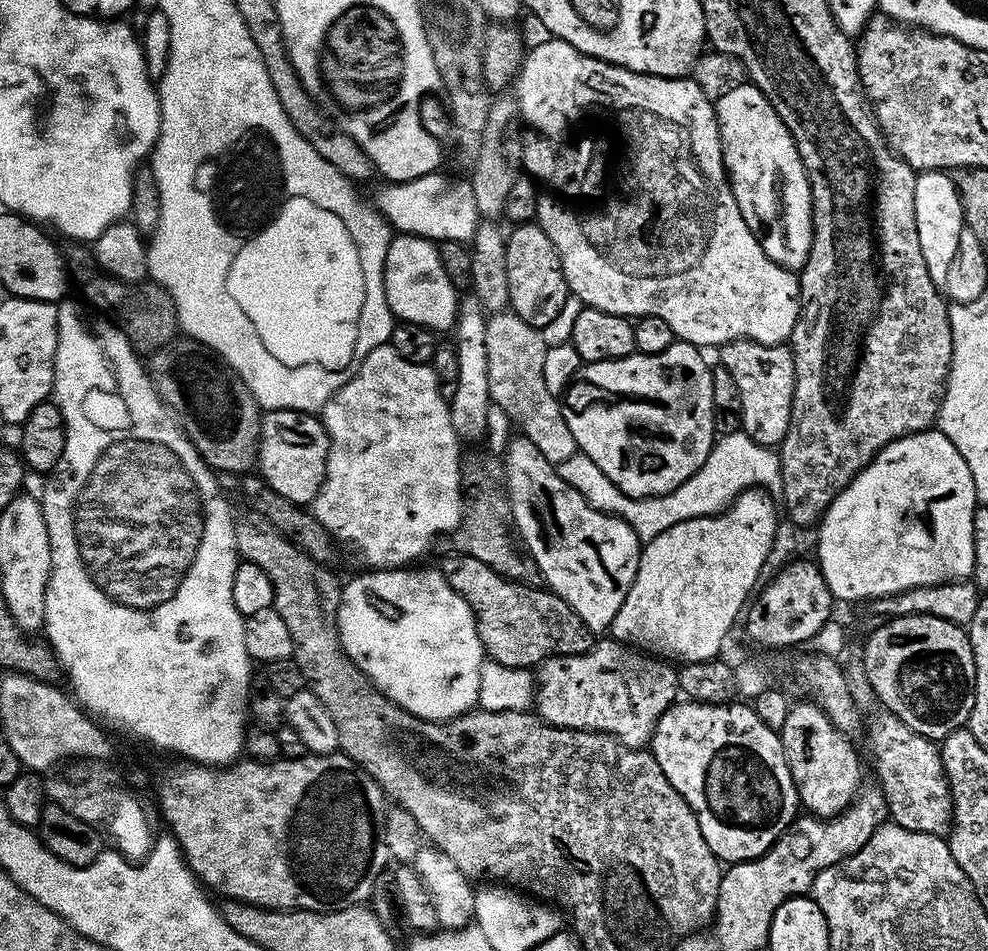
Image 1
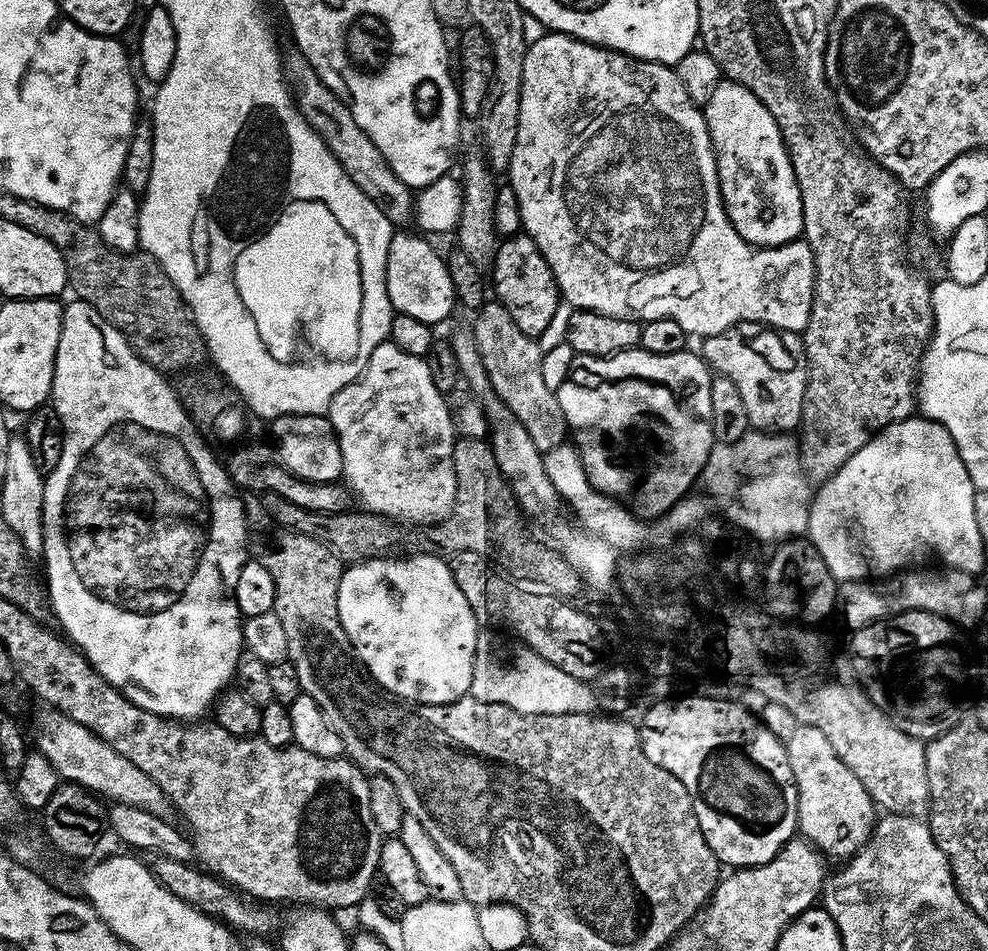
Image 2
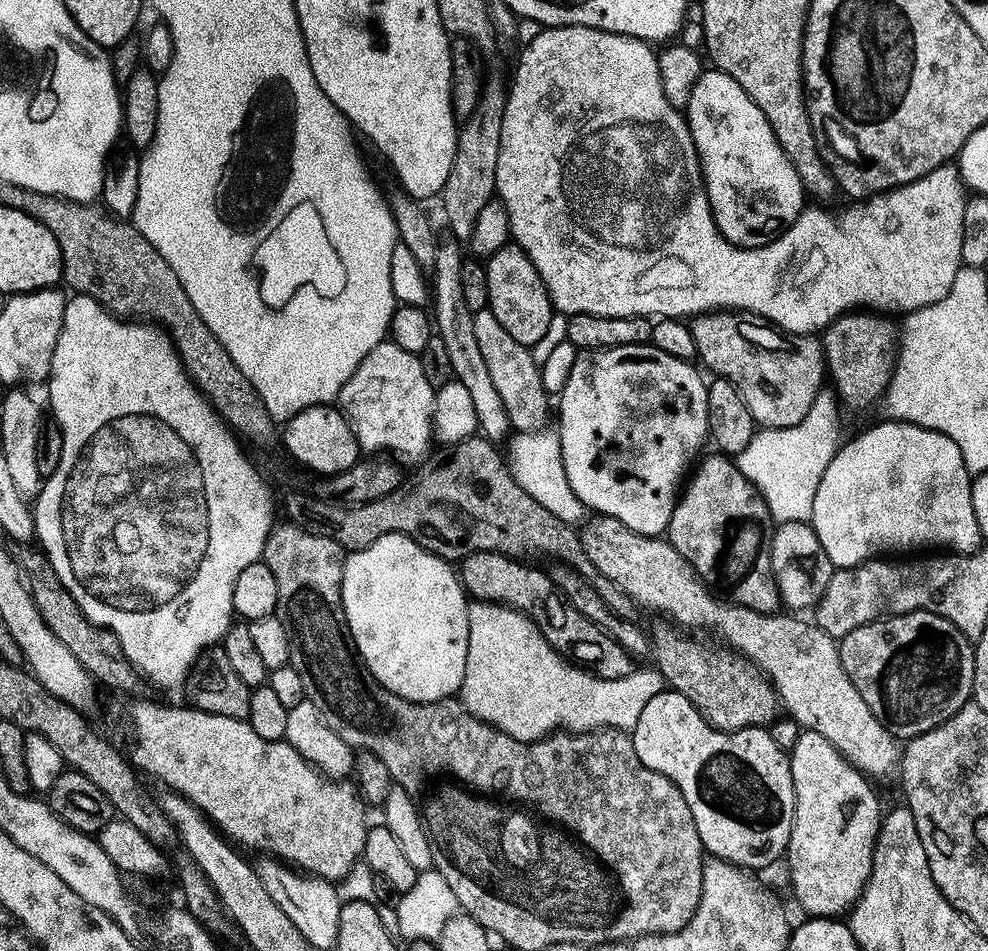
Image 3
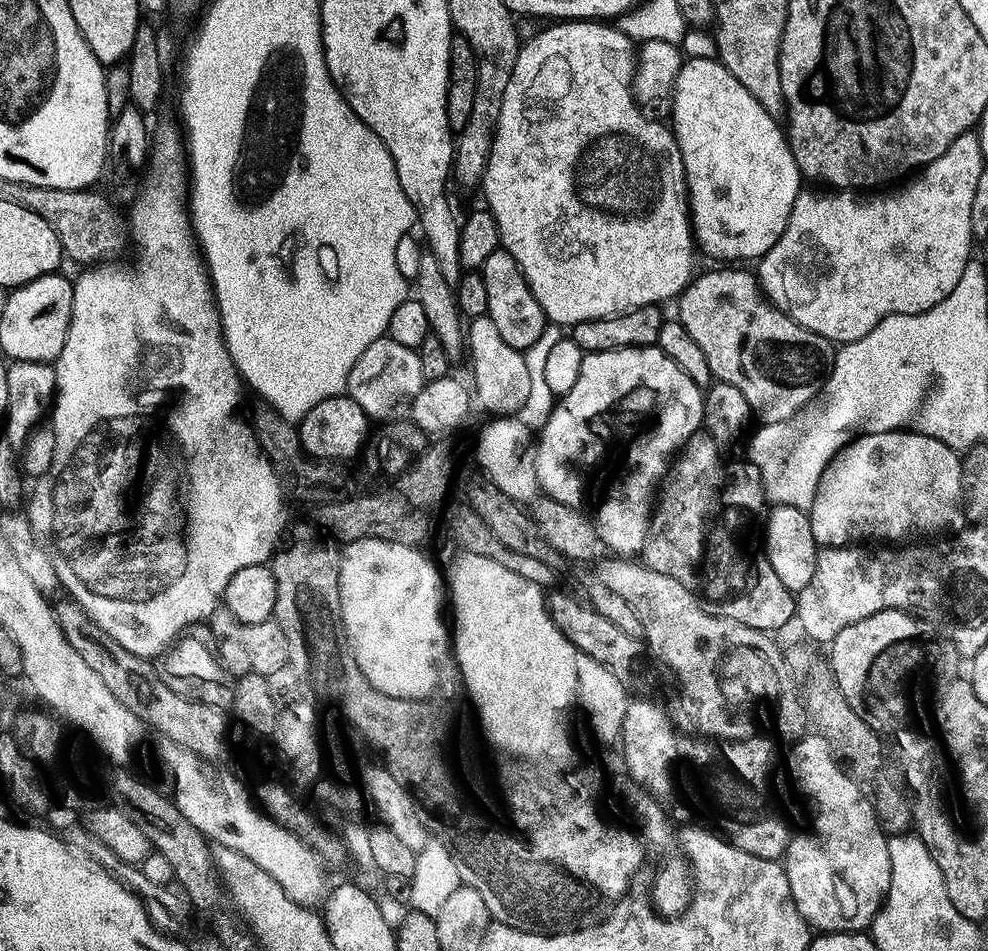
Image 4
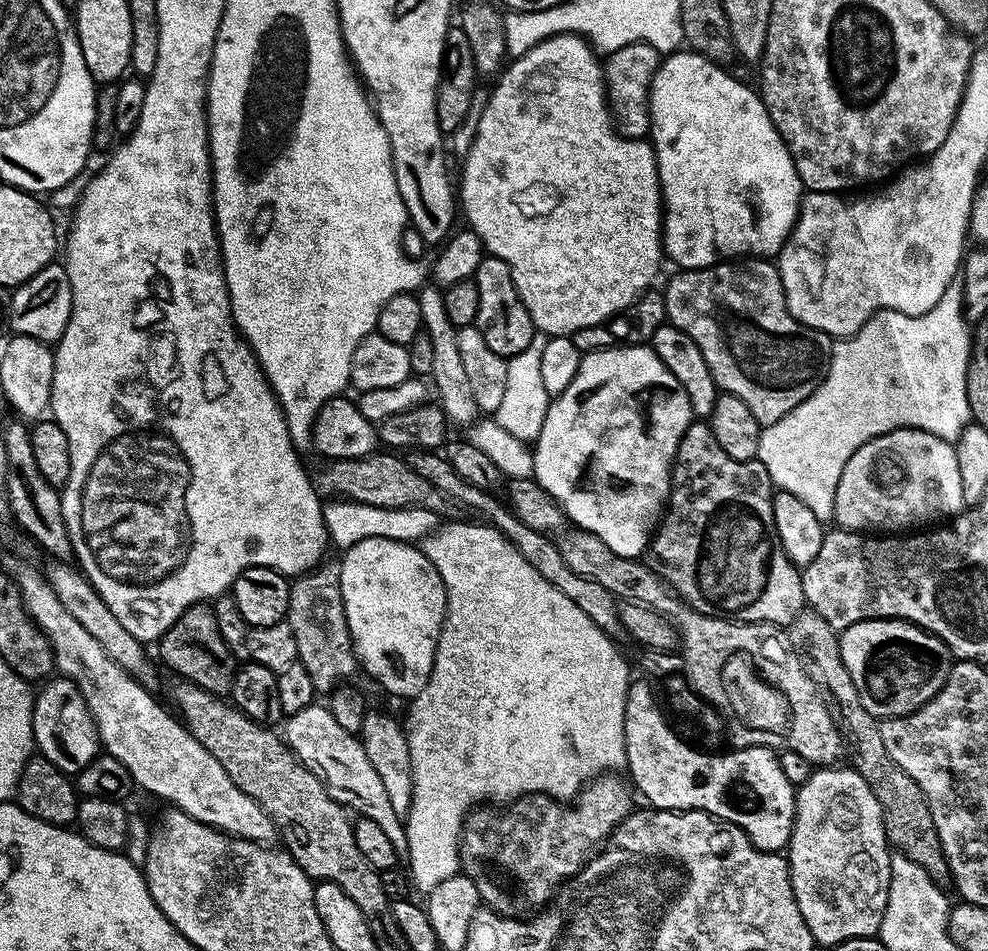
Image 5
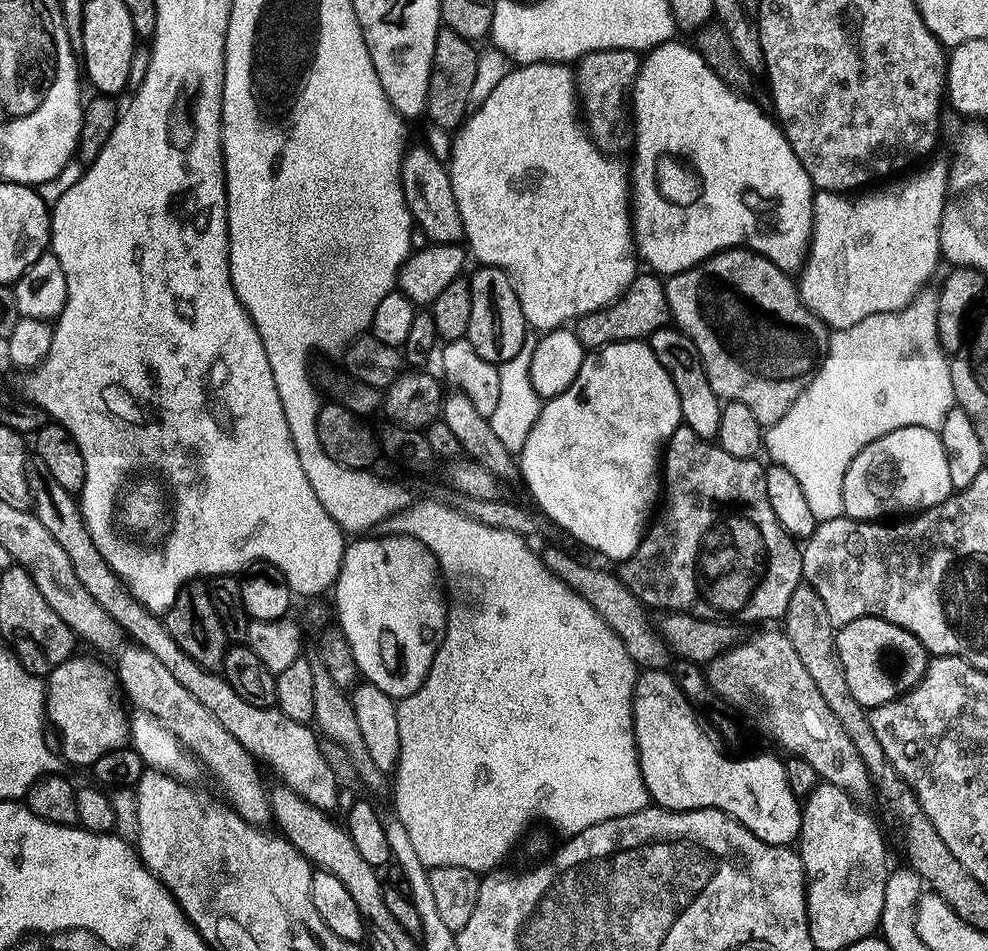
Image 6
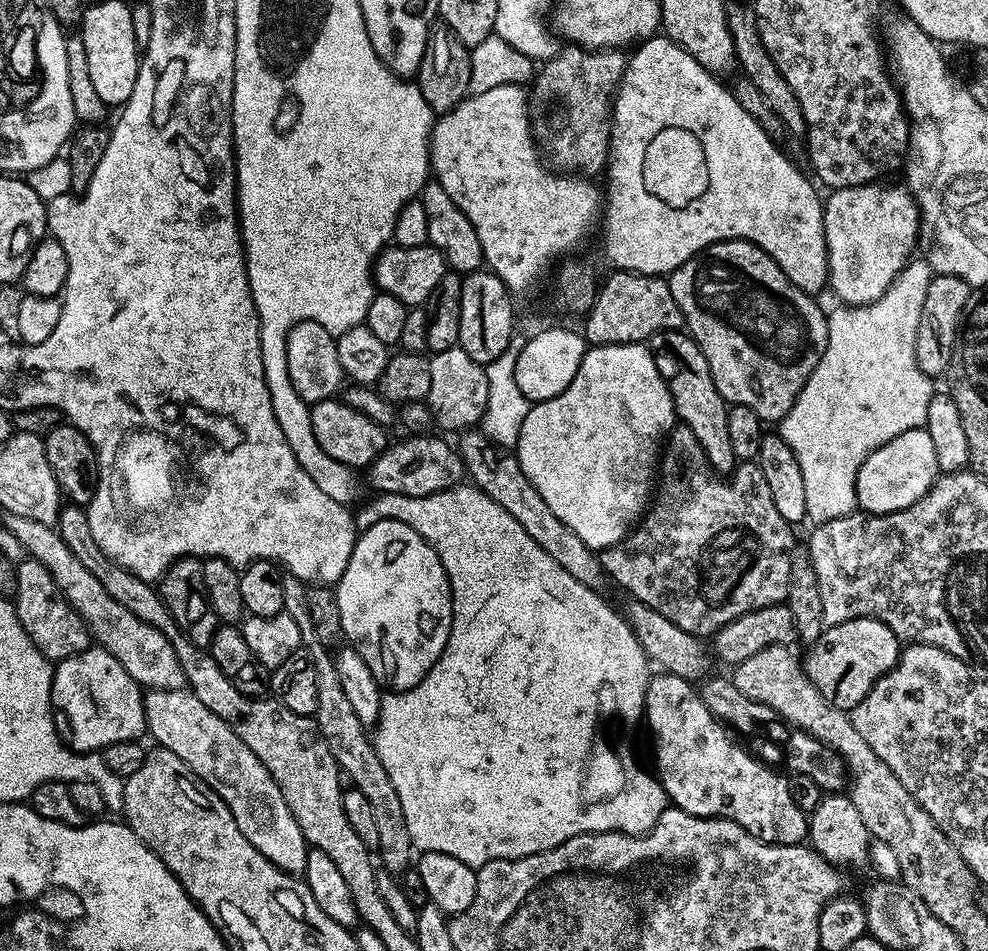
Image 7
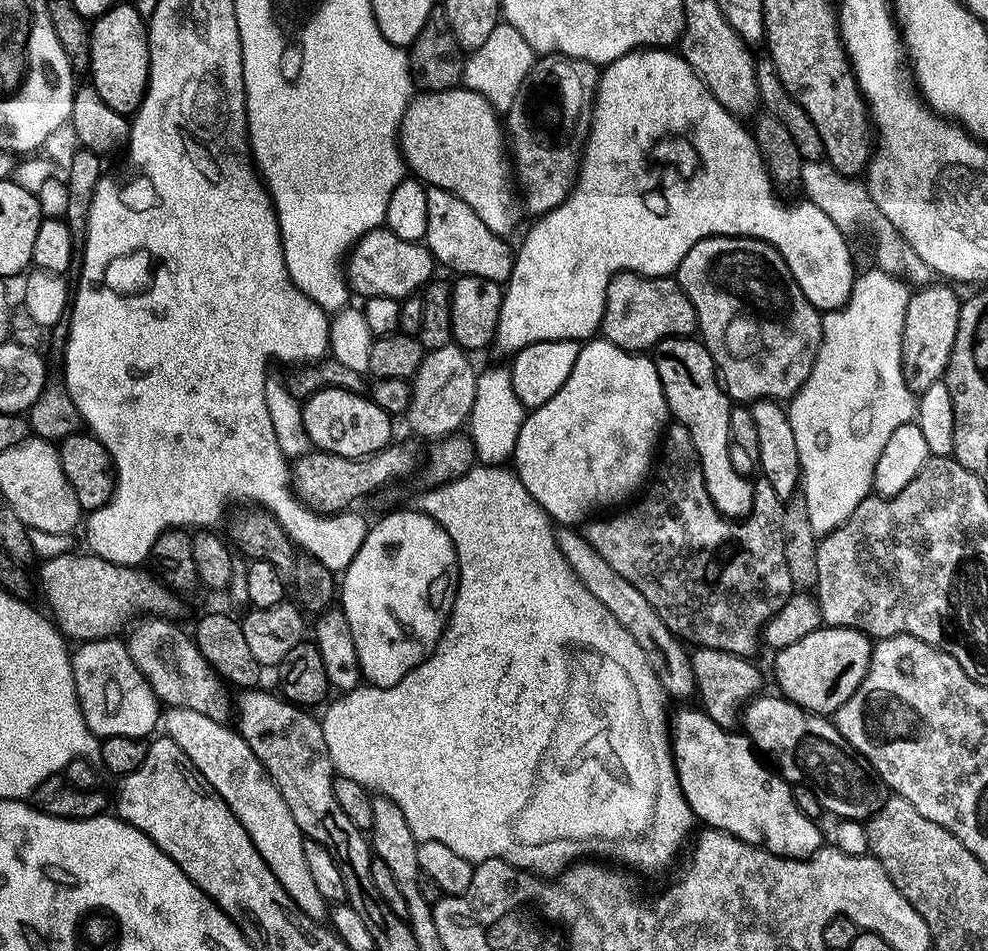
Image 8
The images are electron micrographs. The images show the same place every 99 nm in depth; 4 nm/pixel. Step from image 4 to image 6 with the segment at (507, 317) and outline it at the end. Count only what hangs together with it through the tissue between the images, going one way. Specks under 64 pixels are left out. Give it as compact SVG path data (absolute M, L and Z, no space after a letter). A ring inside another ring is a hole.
M487 266L477 267L473 276L467 277L470 286L470 326L466 339L474 352L486 362L497 366L514 358L523 348L528 323L522 314L522 306L518 302L518 294L514 294L514 286L510 278L500 268Z

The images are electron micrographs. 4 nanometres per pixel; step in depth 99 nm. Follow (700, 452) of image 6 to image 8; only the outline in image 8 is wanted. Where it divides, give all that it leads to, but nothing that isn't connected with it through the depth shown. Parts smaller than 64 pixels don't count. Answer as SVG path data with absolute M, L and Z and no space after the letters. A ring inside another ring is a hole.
M675 422L667 425L658 452L658 464L659 460L660 469L656 472L652 489L625 512L616 512L605 520L589 519L583 536L602 558L606 558L606 562L610 562L610 566L614 566L614 570L618 570L618 574L622 574L622 578L626 578L626 582L630 582L630 586L635 586L646 597L646 602L658 610L658 618L662 618L662 622L666 622L668 629L681 641L698 648L726 650L730 654L751 657L752 651L761 647L764 624L771 616L778 614L778 610L782 610L794 591L790 570L786 570L786 550L782 538L784 501L774 494L774 486L770 486L770 482L757 479L754 484L754 507L746 518L742 518L740 532L736 530L738 519L723 516L714 502L710 502L698 450L694 450L694 442L686 426ZM728 528L734 530L730 536L736 534L740 538L742 534L742 546L746 546L748 552L742 552L728 566L722 578L704 576L706 558L710 550L726 538Z

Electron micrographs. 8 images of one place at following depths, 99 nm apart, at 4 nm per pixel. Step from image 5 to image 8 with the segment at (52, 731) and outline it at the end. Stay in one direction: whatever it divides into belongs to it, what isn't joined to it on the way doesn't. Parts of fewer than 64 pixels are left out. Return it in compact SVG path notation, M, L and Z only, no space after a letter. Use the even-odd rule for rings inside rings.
M120 638L85 640L77 648L80 649L71 653L72 673L76 697L88 729L97 738L151 737L161 723L162 705L157 700L150 682L146 682L138 666L134 666L134 658L130 658L127 643Z

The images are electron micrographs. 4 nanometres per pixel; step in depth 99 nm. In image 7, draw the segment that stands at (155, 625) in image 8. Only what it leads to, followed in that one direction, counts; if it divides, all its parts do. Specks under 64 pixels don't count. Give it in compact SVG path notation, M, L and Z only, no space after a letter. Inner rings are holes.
M5 515L3 519L9 534L28 551L25 553L46 566L52 580L60 588L60 593L68 599L69 606L87 622L93 641L114 654L114 658L118 658L118 662L126 666L126 674L130 674L130 678L134 678L137 684L148 690L181 690L185 687L182 662L178 662L178 654L174 654L174 646L170 646L168 636L162 634L162 630L150 626L150 622L144 622L142 618L126 610L122 602L114 602L114 598L106 594L102 582L98 582L98 578L94 578L94 574L90 574L90 570L86 570L86 566L82 566L78 558L74 558L70 546L66 546L53 525L34 522L32 518L21 516Z

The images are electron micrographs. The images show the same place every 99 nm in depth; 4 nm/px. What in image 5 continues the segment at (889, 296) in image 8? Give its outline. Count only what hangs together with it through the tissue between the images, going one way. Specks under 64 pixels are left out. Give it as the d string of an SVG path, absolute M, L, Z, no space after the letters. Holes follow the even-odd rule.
M953 282L942 294L938 306L921 316L901 312L874 313L854 335L833 343L832 361L826 378L786 418L767 425L761 431L758 459L766 466L768 477L781 492L802 498L821 522L833 519L834 498L838 478L846 470L846 462L866 442L899 428L917 428L938 438L955 442L972 420L968 401L968 363L972 357L970 324L964 321L964 290Z

